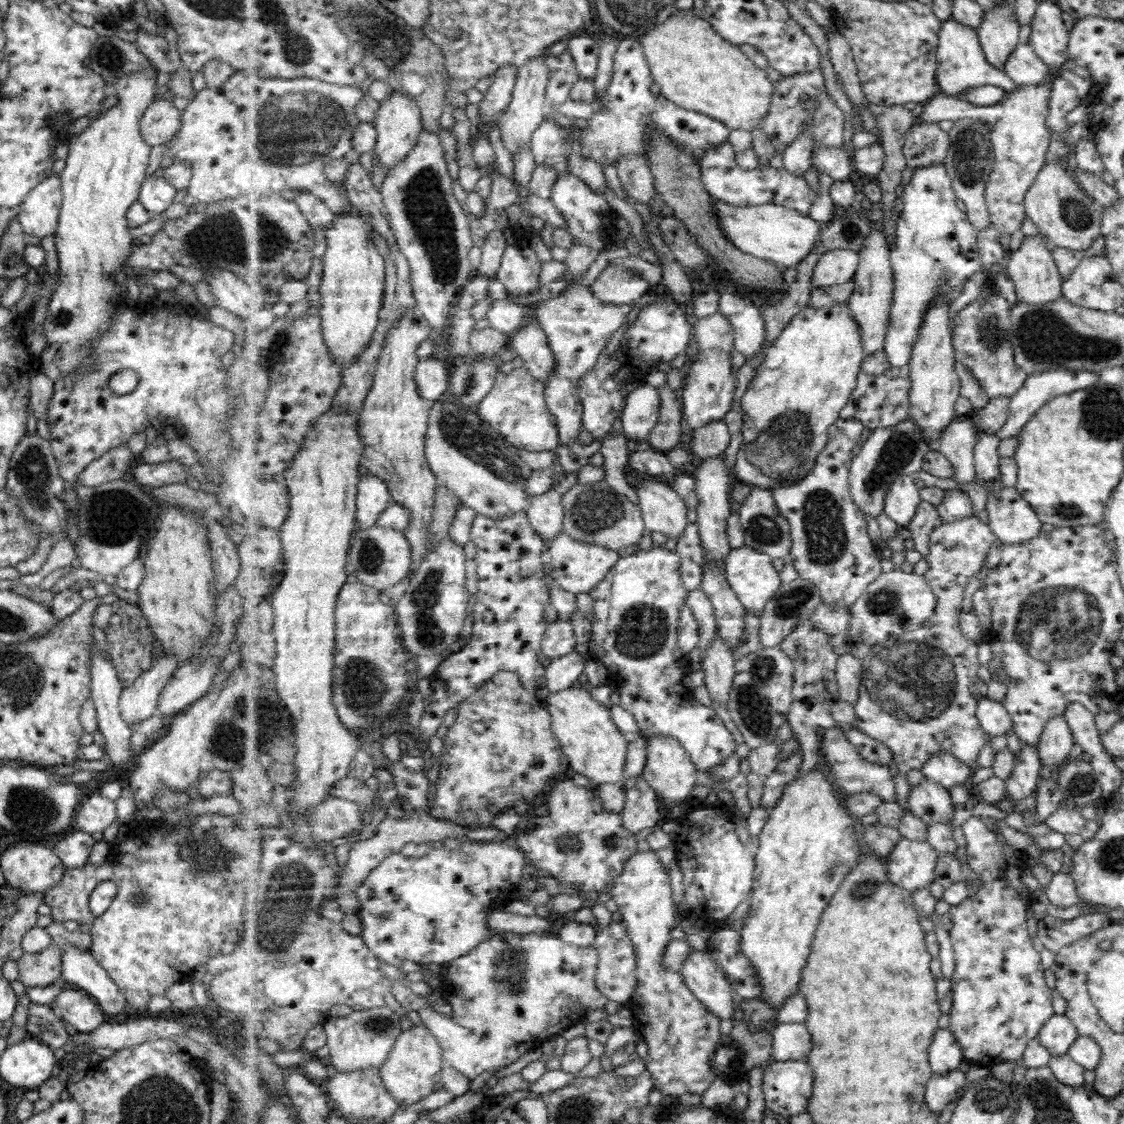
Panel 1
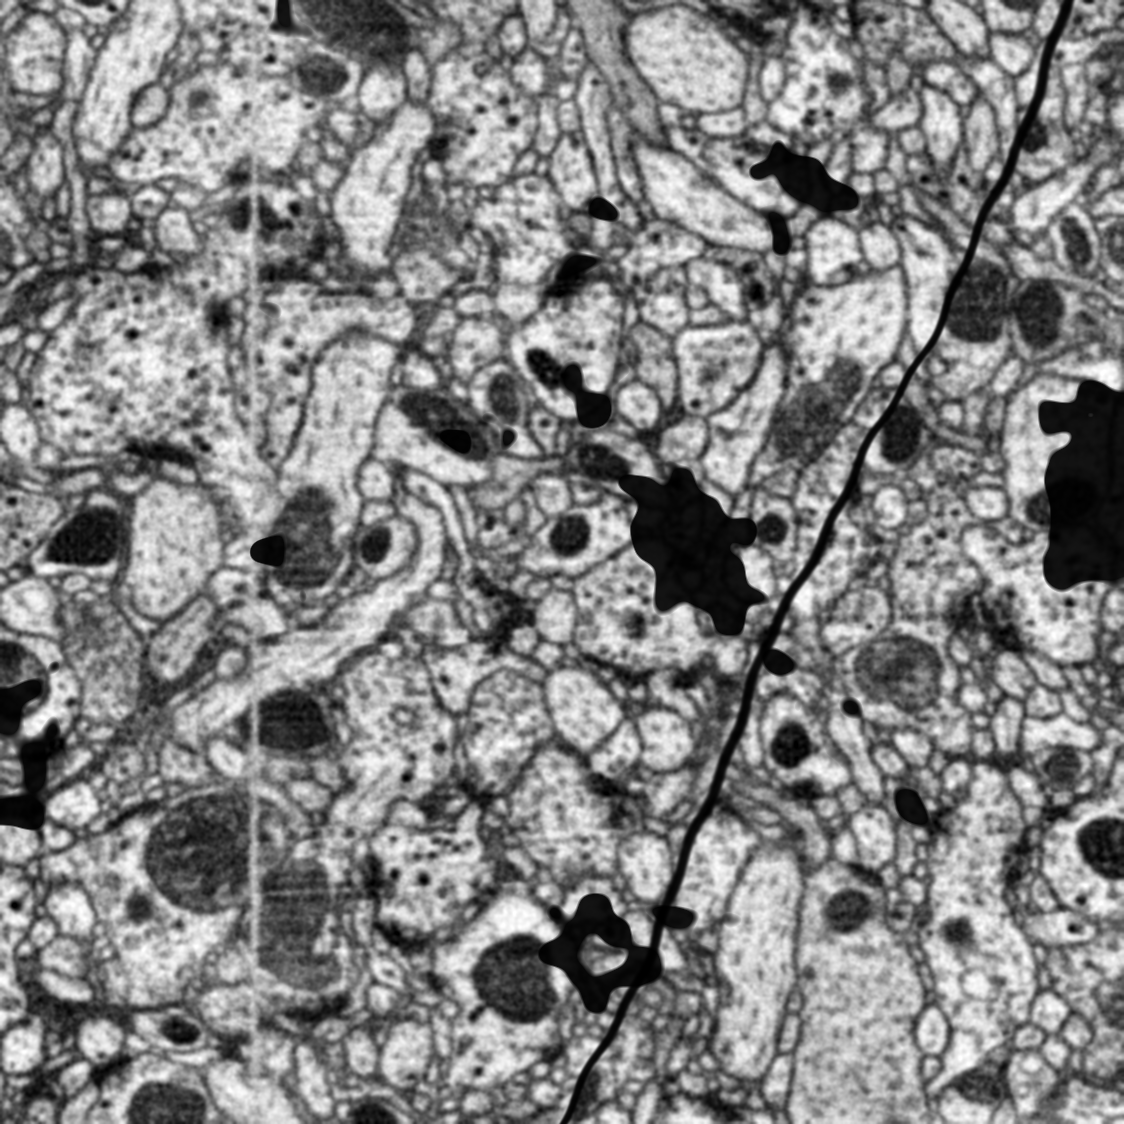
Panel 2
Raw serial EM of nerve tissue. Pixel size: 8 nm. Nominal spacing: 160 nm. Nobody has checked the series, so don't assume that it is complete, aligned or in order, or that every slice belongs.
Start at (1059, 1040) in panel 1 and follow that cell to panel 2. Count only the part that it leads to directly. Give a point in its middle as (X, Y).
(1050, 1011)

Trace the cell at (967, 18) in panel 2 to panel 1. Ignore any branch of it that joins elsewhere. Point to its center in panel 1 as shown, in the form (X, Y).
(963, 65)

